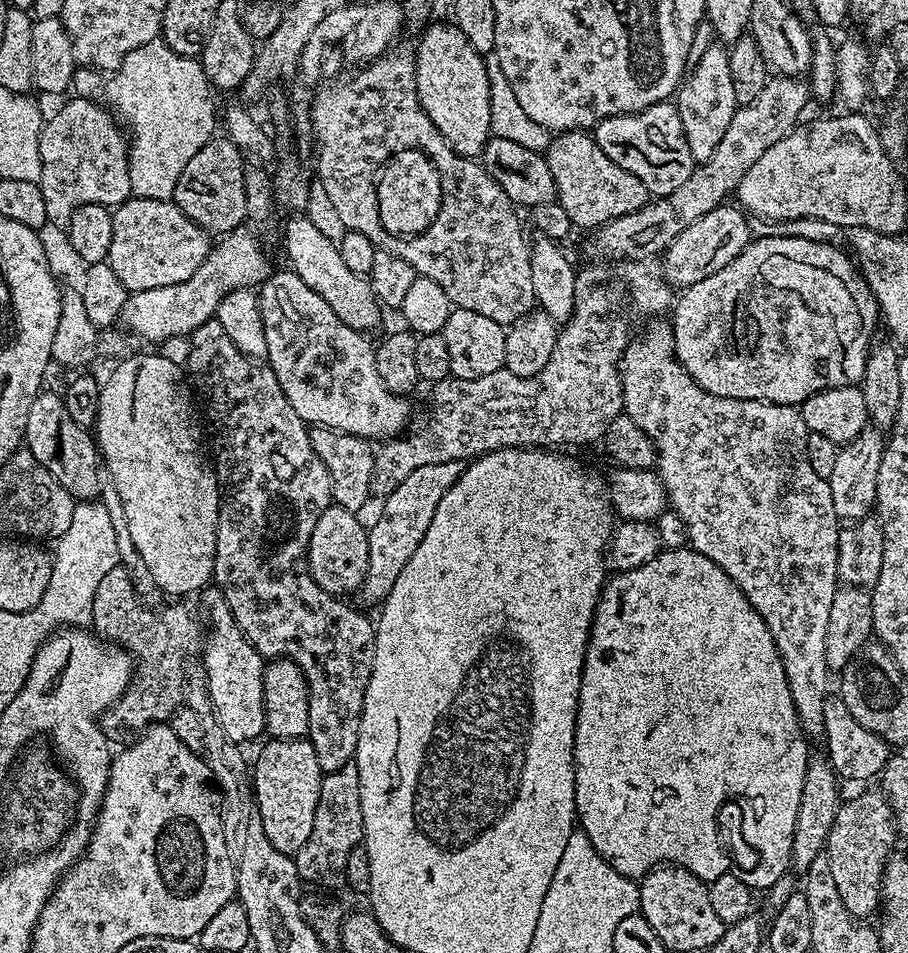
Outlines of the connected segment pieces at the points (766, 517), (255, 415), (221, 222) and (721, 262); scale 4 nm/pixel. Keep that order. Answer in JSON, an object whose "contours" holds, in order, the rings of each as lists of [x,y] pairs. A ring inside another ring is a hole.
{"contours":[[[[652,318],[647,321],[648,329],[637,335],[628,344],[628,349],[620,358],[620,381],[624,391],[623,415],[634,418],[641,430],[654,442],[656,447],[656,468],[661,482],[665,486],[667,503],[671,511],[676,512],[678,517],[685,523],[688,531],[687,543],[698,554],[710,558],[746,594],[750,606],[766,622],[766,630],[770,630],[770,638],[774,638],[774,646],[778,646],[778,654],[784,663],[786,670],[786,682],[790,682],[790,698],[794,698],[794,708],[800,719],[800,728],[809,741],[816,742],[824,734],[824,715],[826,714],[826,702],[830,695],[828,689],[828,675],[830,669],[826,662],[826,626],[830,619],[830,606],[834,602],[834,594],[838,587],[838,534],[842,524],[836,519],[834,510],[834,498],[830,494],[828,481],[818,478],[814,469],[810,467],[810,458],[806,458],[806,442],[809,430],[804,419],[800,417],[799,407],[790,404],[771,404],[765,400],[739,400],[738,398],[722,398],[718,394],[710,394],[694,382],[692,375],[680,365],[676,356],[676,342],[672,333],[671,323],[664,318]]],[[[215,318],[202,322],[202,326],[198,326],[198,330],[194,330],[191,336],[188,337],[188,342],[189,358],[186,363],[186,376],[190,381],[191,391],[202,409],[203,419],[205,416],[208,419],[209,426],[212,427],[210,452],[214,457],[216,483],[220,490],[220,513],[218,514],[218,534],[216,535],[216,549],[214,550],[212,580],[215,587],[219,588],[220,593],[226,598],[226,602],[234,614],[236,624],[242,630],[245,638],[252,643],[254,650],[258,650],[258,654],[265,658],[292,660],[302,670],[302,674],[308,683],[307,739],[311,740],[314,746],[314,754],[318,758],[321,773],[333,772],[342,766],[353,763],[356,754],[358,730],[362,722],[362,710],[366,698],[366,686],[370,682],[370,674],[374,666],[376,626],[371,619],[368,621],[358,609],[344,604],[348,602],[331,596],[326,590],[322,590],[322,586],[318,586],[308,572],[306,557],[310,534],[314,532],[314,526],[318,524],[318,518],[333,504],[330,470],[326,470],[326,466],[322,466],[322,458],[313,456],[310,438],[308,437],[309,425],[305,424],[302,418],[298,418],[294,406],[290,406],[290,402],[286,402],[286,394],[282,394],[282,386],[278,386],[278,378],[274,378],[274,370],[267,362],[252,360],[246,354],[242,354],[242,350],[238,350],[238,346],[234,346],[234,342],[230,342],[226,330],[222,330],[222,326]]],[[[213,138],[186,162],[186,170],[178,178],[172,200],[209,234],[231,232],[246,220],[246,186],[244,185],[245,153],[227,138]]],[[[721,206],[710,210],[710,214],[702,214],[692,225],[687,226],[662,253],[664,268],[662,275],[673,289],[683,290],[694,286],[694,282],[702,282],[702,278],[710,278],[710,274],[718,274],[722,266],[726,266],[747,246],[749,217],[739,207]]]]}

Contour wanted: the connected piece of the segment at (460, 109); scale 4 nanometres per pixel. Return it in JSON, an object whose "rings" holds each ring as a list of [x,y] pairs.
{"rings":[[[455,22],[448,24],[429,23],[419,33],[420,41],[414,44],[416,54],[416,93],[418,102],[422,102],[422,110],[438,126],[438,130],[446,138],[446,142],[459,156],[476,158],[483,153],[486,142],[492,136],[490,126],[490,78],[486,78],[484,56],[466,42],[466,34],[458,30]]]}

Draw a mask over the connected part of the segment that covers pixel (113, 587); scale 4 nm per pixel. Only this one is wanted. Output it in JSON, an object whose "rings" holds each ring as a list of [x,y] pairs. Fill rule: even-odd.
{"rings":[[[123,566],[108,571],[102,582],[98,582],[91,631],[101,640],[118,644],[125,652],[134,654],[132,681],[98,720],[109,741],[116,742],[123,736],[143,733],[152,724],[171,721],[177,708],[185,703],[184,663],[188,656],[201,651],[202,624],[197,617],[197,621],[192,617],[190,609],[180,604],[183,603],[172,602],[169,608],[161,607],[159,610],[149,606],[135,592],[131,574]]]}

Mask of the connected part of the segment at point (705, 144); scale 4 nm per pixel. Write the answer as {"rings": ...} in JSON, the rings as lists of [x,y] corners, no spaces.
{"rings":[[[713,44],[706,50],[702,60],[683,79],[676,94],[675,105],[683,124],[683,134],[689,143],[690,154],[695,163],[709,160],[718,146],[719,139],[726,134],[730,120],[738,107],[730,75],[729,51],[720,44]]]}

